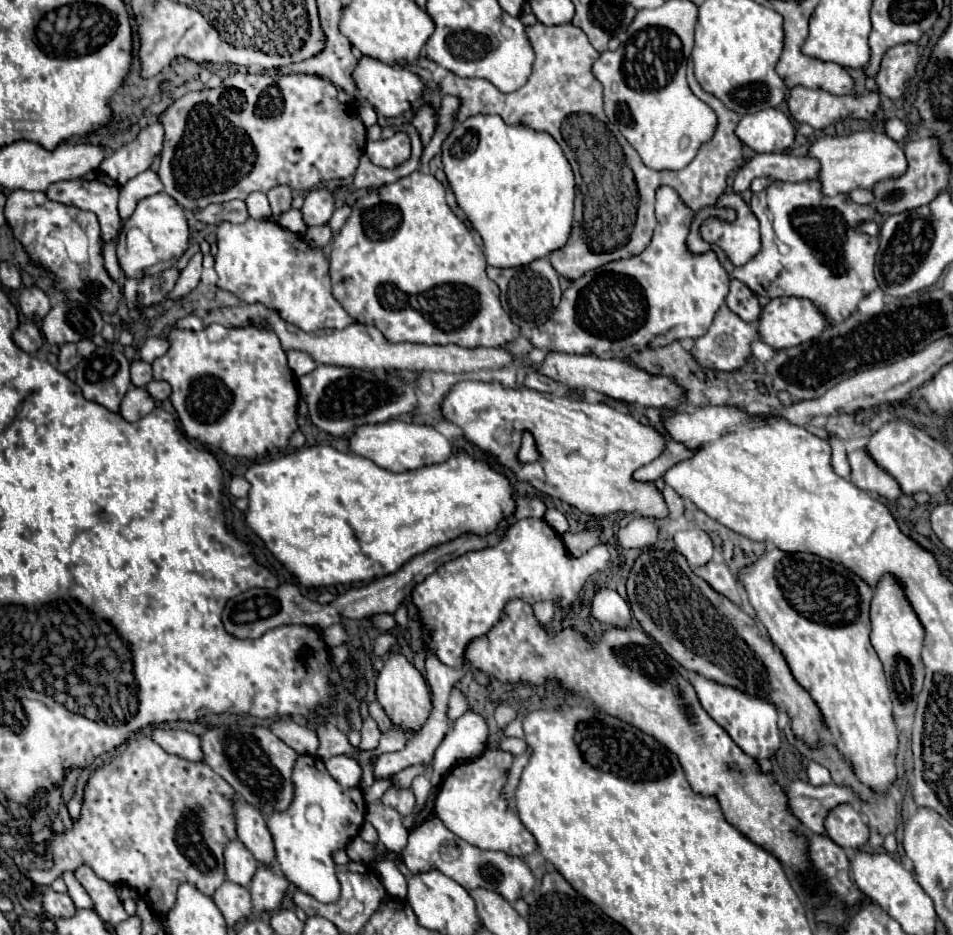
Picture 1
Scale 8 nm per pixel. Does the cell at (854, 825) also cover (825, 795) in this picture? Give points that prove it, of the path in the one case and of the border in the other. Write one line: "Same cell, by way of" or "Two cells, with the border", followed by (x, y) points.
Two cells, with the border (825, 835), (826, 828), (824, 826), (824, 822), (826, 821), (827, 815), (830, 813), (830, 810), (838, 806), (838, 804), (854, 804)

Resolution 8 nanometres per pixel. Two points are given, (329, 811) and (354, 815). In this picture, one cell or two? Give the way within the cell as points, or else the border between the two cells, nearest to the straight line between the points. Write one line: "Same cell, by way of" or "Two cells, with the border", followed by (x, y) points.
Same cell, by way of (342, 811)

